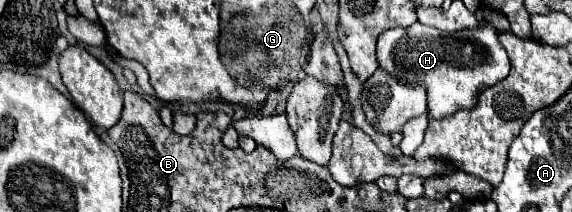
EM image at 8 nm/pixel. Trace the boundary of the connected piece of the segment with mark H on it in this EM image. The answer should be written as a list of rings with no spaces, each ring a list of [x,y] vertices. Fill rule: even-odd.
[[[477,17],[477,21],[479,27],[451,35],[417,21],[407,29],[389,29],[379,37],[379,67],[405,81],[423,81],[427,85],[427,111],[431,121],[449,117],[459,109],[475,107],[481,89],[503,81],[509,73],[509,57],[497,39],[495,27],[483,17]]]

